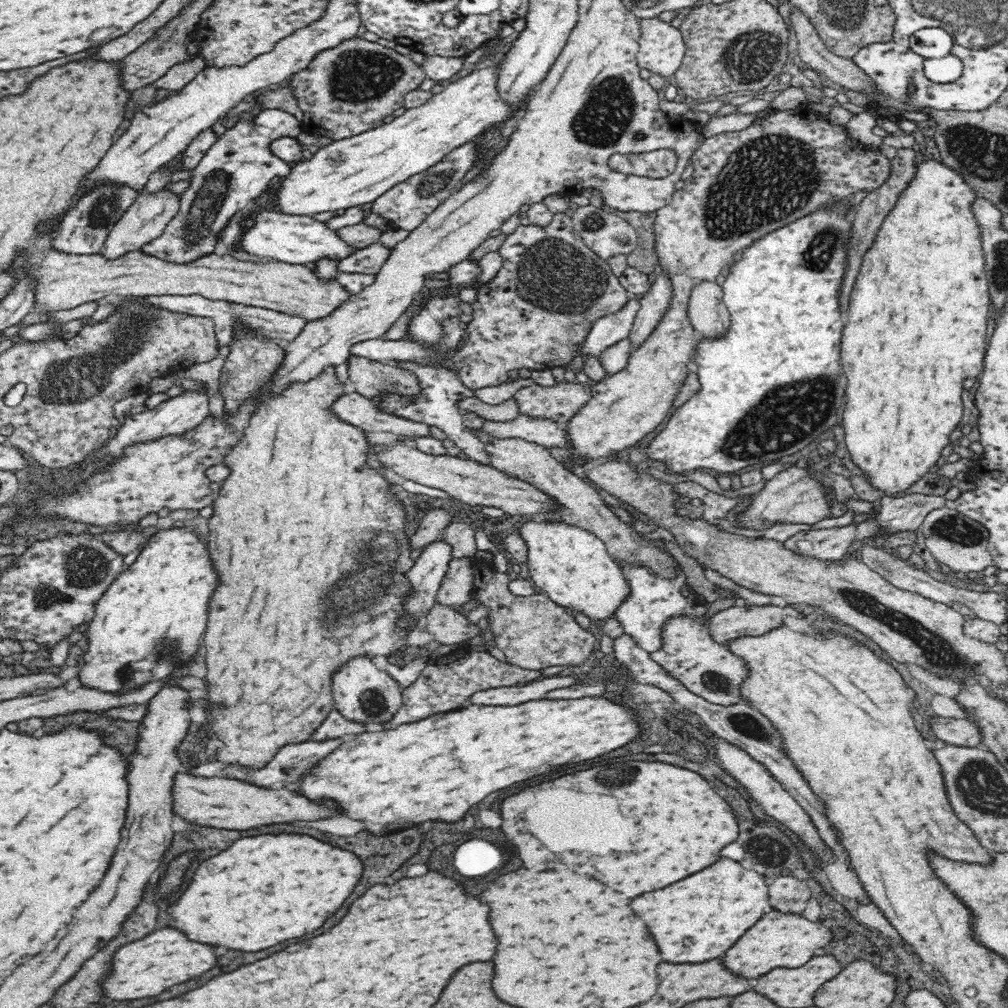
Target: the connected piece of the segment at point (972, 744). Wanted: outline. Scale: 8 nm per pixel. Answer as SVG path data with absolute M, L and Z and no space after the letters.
M936 716L931 719L933 734L945 743L954 746L975 748L982 742L982 731L970 718L943 718Z

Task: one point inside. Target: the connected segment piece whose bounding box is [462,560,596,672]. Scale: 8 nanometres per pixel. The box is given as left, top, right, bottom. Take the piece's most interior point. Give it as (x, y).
(533, 632)

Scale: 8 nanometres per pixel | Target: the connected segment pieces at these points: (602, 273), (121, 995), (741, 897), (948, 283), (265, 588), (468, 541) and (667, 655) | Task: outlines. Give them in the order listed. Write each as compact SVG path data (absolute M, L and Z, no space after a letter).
M559 213L553 216L552 222L547 226L540 227L535 225L518 226L512 234L506 236L504 244L497 251L503 258L503 266L497 276L487 284L477 286L476 302L470 304L473 308L472 320L467 324L468 340L464 346L456 350L453 354L452 364L458 368L457 375L459 379L468 387L474 390L486 388L488 386L500 386L509 378L508 371L515 368L528 368L531 370L546 370L555 366L565 366L579 352L579 345L582 345L588 337L588 332L592 328L595 320L606 316L607 314L618 312L626 303L629 297L627 291L619 284L619 278L616 277L609 268L607 261L594 254L576 233L570 213Z
M160 928L154 934L146 936L146 940L136 940L120 948L112 962L112 974L104 980L104 992L114 1000L138 1000L164 992L166 988L196 978L216 964L214 948L208 944L192 942L176 928Z
M730 858L696 872L668 888L632 900L632 910L648 924L666 962L706 962L722 956L768 908L768 886L756 870L746 870Z
M934 159L916 164L916 176L908 182L906 190L899 194L895 208L886 216L874 245L863 255L860 274L857 274L852 289L850 308L848 308L848 324L842 330L842 366L848 378L845 393L847 403L842 416L843 434L852 462L864 473L864 480L886 497L908 490L916 484L932 468L938 464L946 444L950 442L950 434L958 428L964 407L962 405L962 382L966 378L978 378L983 370L986 353L986 334L988 330L988 312L990 312L990 293L988 280L984 271L985 256L982 249L982 230L972 213L972 204L977 194L964 182L955 170Z
M238 324L236 326L235 340L230 344L230 354L226 356L226 362L219 378L219 392L224 399L224 415L228 417L246 400L254 399L256 410L252 412L248 422L248 428L244 430L244 436L240 442L224 456L222 463L230 467L228 478L221 483L219 494L213 500L213 515L209 518L209 555L213 562L214 570L218 570L218 580L220 586L216 586L212 600L208 604L208 626L204 632L204 648L206 648L206 668L208 674L205 676L207 683L207 700L211 700L212 710L209 713L214 718L212 726L202 728L216 730L208 736L216 736L220 742L224 742L224 750L216 752L218 762L226 764L240 764L246 768L264 768L274 754L280 750L280 746L288 744L299 744L300 742L310 741L312 732L322 724L327 714L333 709L332 683L334 673L347 660L356 655L366 655L368 659L377 656L388 658L390 655L399 654L405 648L408 635L415 628L423 628L423 623L418 620L412 628L399 628L397 620L403 609L405 598L411 593L407 572L415 563L410 559L416 555L410 548L409 538L404 533L406 526L405 509L401 501L398 501L390 493L390 484L386 478L380 475L375 469L366 464L366 455L370 453L371 446L364 433L358 430L358 426L348 424L340 420L329 406L344 394L344 385L338 381L334 374L334 366L326 366L320 376L308 380L308 382L294 382L286 390L282 390L280 396L268 396L266 400L257 398L260 393L267 392L267 384L271 381L276 369L284 362L285 353L278 344L274 344L270 339L255 334L253 330Z
M453 520L444 529L440 539L451 546L453 559L474 557L477 551L474 534L475 529L472 529L472 525L469 521Z
M705 614L704 618L674 616L662 628L662 648L650 653L652 660L676 677L690 692L704 698L711 704L732 706L738 702L750 703L740 695L740 684L747 679L748 671L744 661L732 654L727 643L720 644L710 636Z

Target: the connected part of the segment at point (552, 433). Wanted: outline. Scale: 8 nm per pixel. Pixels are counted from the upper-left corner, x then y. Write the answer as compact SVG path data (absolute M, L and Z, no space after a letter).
M520 413L510 422L485 420L480 429L494 438L523 438L528 442L546 448L553 446L570 448L569 440L567 440L567 430L565 429L566 425L560 426L553 420L532 418Z

